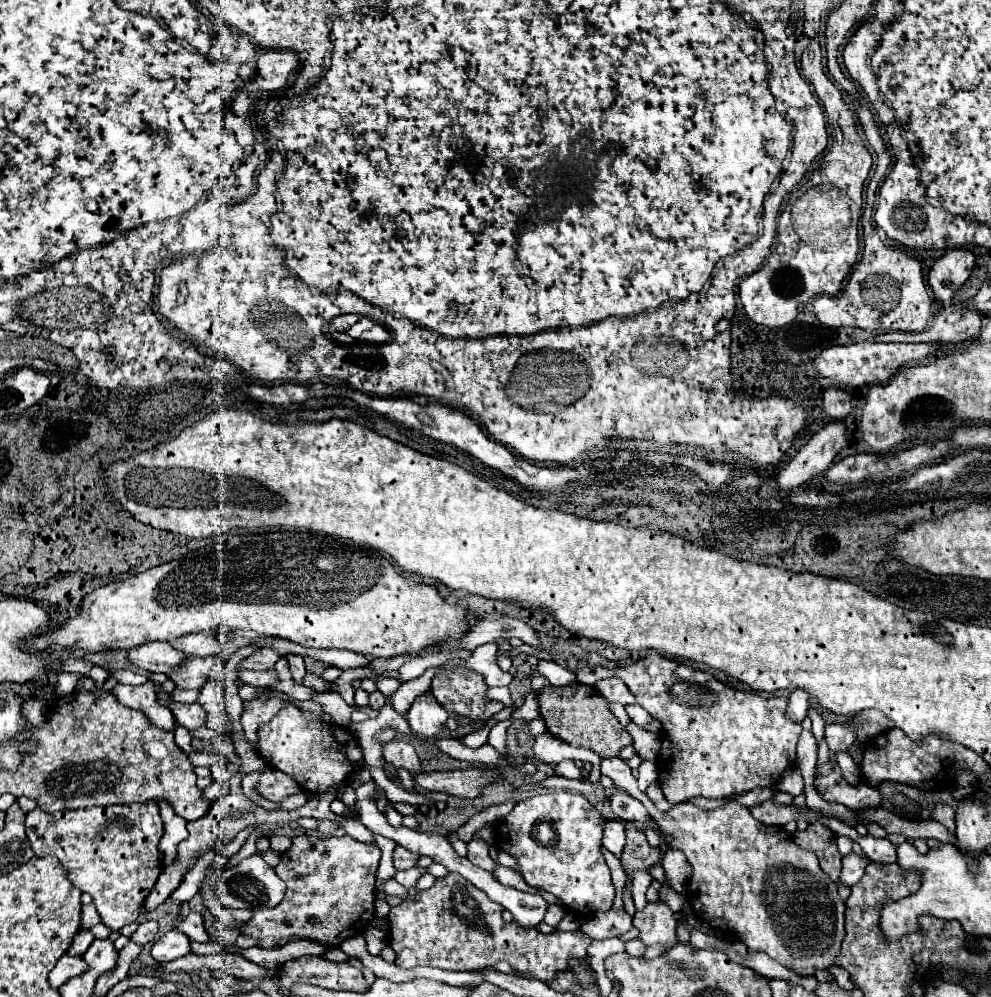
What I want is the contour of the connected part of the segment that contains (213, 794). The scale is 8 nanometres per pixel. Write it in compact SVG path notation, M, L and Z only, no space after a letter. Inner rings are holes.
M212 781L210 787L204 789L204 795L208 797L208 801L216 801L216 799L222 799L230 793L230 785L228 783L220 783L220 781Z

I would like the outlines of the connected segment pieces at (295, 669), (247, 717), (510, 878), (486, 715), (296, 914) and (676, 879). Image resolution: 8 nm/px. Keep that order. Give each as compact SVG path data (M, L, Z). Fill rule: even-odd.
M288 653L286 659L288 659L290 671L294 675L294 681L296 683L302 683L302 677L306 675L306 671L304 671L304 657L302 655L294 655L294 653Z
M262 689L262 693L256 699L244 701L244 711L242 711L242 727L246 739L256 745L256 731L262 723L270 721L278 711L282 711L286 703L280 697L270 695L268 689Z
M498 867L498 869L494 871L494 877L496 877L502 885L514 887L514 889L518 889L518 891L526 891L526 893L536 894L540 890L540 888L528 885L520 873L516 873L516 871L508 869L508 867Z
M466 667L444 669L438 675L434 675L432 691L434 691L434 697L448 711L446 727L450 731L450 737L454 737L454 739L462 739L468 733L476 733L504 707L504 703L498 703L498 701L492 701L486 697L488 685L484 683L484 677L472 669L466 669ZM458 717L466 717L466 719L470 719L470 723L458 723Z
M300 835L292 839L292 847L284 851L276 873L278 877L288 885L286 897L280 905L274 909L258 909L254 911L252 921L246 923L246 935L252 935L260 939L260 947L274 945L280 939L288 939L290 935L308 937L310 941L318 941L326 947L340 945L342 941L358 935L364 931L364 927L370 925L374 919L374 881L376 881L376 869L380 863L380 849L376 845L358 843L350 835L346 837L310 837Z
M668 849L664 853L662 867L666 871L666 877L670 879L670 887L676 889L678 893L684 893L686 883L688 883L690 873L692 873L690 863L686 861L686 855L682 851L678 851L678 849Z

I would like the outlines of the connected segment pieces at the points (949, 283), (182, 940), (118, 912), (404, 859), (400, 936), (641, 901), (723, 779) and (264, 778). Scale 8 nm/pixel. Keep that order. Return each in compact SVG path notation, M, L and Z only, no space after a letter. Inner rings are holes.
M952 249L928 271L928 283L936 295L936 299L942 301L942 305L950 305L950 299L956 289L960 289L966 279L970 277L974 267L974 255L968 249Z
M176 929L160 935L154 945L150 947L150 955L156 963L164 965L168 961L174 961L178 957L184 957L190 953L190 941L184 933L178 933Z
M154 801L130 803L130 805L110 805L110 807L88 807L88 809L64 809L56 813L44 813L42 809L32 809L26 815L26 835L34 855L56 855L60 863L68 869L68 877L74 887L88 891L94 897L94 905L102 923L118 931L120 927L132 923L142 913L142 901L146 893L156 885L158 873L162 871L158 843L164 835L160 809Z
M396 847L394 849L394 867L398 871L406 871L410 867L414 867L418 861L418 855L416 853L410 853L408 849L402 849L402 847Z
M448 873L442 879L436 879L436 883L428 889L418 893L414 899L406 899L400 905L390 909L390 945L396 951L396 965L404 969L412 969L418 965L426 967L440 967L450 971L472 971L488 965L496 965L496 961L508 961L522 977L536 977L542 981L552 979L558 971L570 969L570 959L582 961L586 957L586 949L590 945L590 937L582 931L566 933L566 931L554 931L550 935L544 935L536 929L524 929L516 921L506 923L502 919L502 905L492 901L486 893L482 893L478 887L470 885L462 875ZM440 889L454 889L446 903L440 907Z
M634 871L634 877L632 877L632 895L634 895L634 903L638 909L644 909L646 905L646 889L650 887L652 883L652 877L648 875L648 871Z
M648 653L636 663L616 665L614 669L604 665L582 667L576 671L578 683L594 687L598 679L620 677L634 693L638 705L642 705L654 719L662 723L660 735L660 757L656 759L660 769L660 789L670 803L682 803L692 797L722 799L746 793L754 787L772 787L778 783L782 773L796 765L796 743L802 733L802 725L786 717L786 697L762 697L758 693L738 691L714 675L692 669L690 665L666 659L660 653Z
M266 767L262 771L262 775L256 783L256 791L258 791L258 795L262 795L264 799L274 801L274 803L280 803L290 795L302 793L302 789L294 777L282 773L274 767Z

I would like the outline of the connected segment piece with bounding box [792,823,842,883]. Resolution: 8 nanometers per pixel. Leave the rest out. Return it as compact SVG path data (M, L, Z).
M810 823L806 831L796 831L792 841L802 847L802 849L810 849L818 855L820 859L820 867L824 869L826 875L830 875L832 881L838 883L840 877L840 867L842 867L842 855L836 847L836 835L822 823Z

